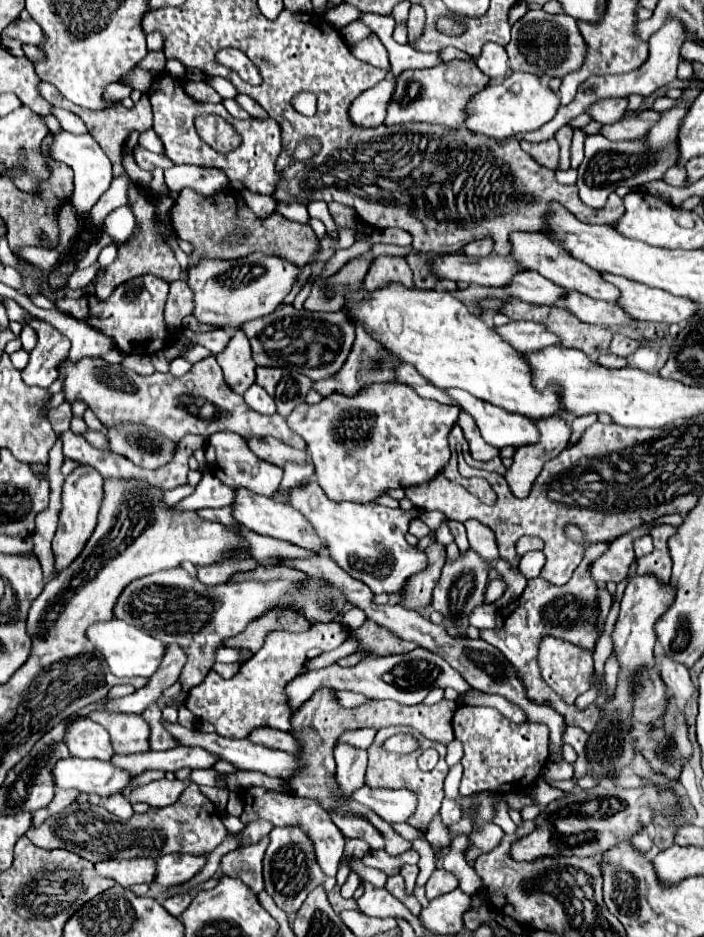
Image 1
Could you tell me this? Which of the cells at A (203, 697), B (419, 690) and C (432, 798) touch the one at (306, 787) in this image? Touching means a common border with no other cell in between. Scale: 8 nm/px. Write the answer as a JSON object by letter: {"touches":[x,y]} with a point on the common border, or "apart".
{"A":{"touches":[291,721]},"B":{"touches":[396,701]},"C":{"touches":[394,726]}}

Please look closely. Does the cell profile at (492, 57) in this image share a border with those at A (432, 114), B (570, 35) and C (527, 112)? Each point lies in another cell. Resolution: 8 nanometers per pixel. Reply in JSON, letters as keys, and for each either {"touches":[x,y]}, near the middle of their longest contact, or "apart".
{"A":{"touches":[482,71]},"B":{"touches":[508,58]},"C":{"touches":[501,79]}}

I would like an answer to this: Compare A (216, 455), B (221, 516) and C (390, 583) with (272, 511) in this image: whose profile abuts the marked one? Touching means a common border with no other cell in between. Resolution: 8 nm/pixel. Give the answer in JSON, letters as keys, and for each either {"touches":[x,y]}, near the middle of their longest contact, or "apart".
{"A":{"touches":[254,492]},"B":{"touches":[234,517]},"C":{"touches":[310,522]}}

